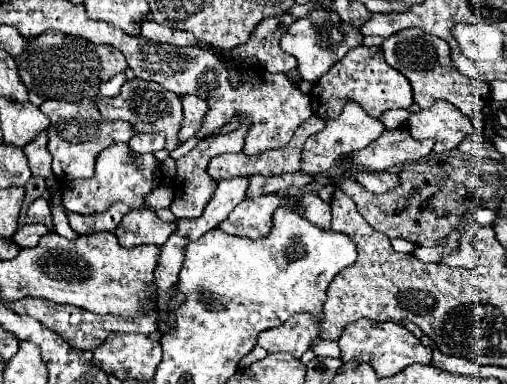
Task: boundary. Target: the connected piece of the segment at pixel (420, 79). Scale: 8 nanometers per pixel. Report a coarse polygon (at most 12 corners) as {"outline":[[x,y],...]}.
{"outline":[[418,27],[382,43],[428,109],[482,113],[490,85],[456,71],[448,43]]}

